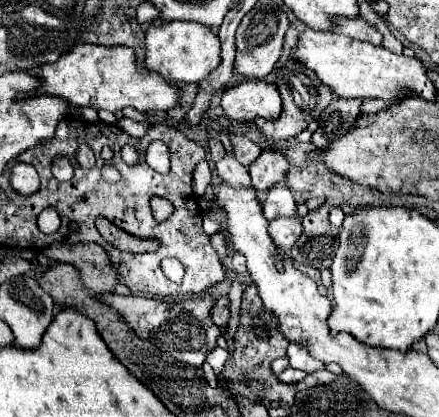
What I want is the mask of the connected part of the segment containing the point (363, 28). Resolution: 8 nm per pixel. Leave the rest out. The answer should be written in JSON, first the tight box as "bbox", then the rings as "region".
{"bbox":[333,17,383,45],"region":[[[337,17],[337,21],[333,21],[333,31],[341,33],[341,35],[349,35],[359,41],[369,41],[373,45],[381,45],[381,39],[383,39],[381,33],[373,25],[363,21],[361,17],[355,17],[355,19]]]}

